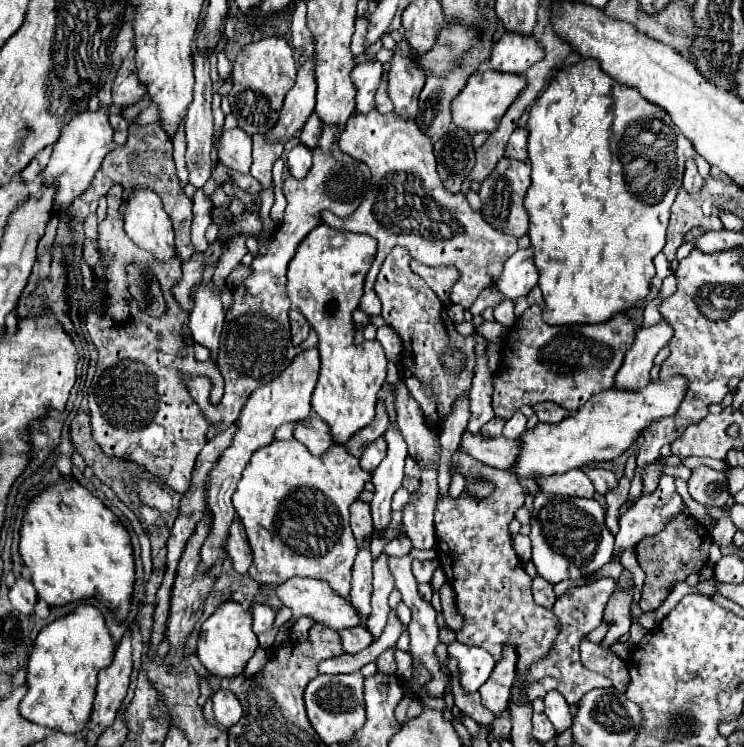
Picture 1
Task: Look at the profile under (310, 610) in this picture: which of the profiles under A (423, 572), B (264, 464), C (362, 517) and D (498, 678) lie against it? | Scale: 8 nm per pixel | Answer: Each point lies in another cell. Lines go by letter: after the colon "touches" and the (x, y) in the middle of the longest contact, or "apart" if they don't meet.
A: apart
B: touches (317, 579)
C: apart
D: apart

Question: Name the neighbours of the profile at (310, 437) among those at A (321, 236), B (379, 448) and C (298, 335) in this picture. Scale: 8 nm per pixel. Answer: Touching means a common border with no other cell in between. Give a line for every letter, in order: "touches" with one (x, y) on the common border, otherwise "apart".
A: touches (329, 428)
B: apart
C: apart

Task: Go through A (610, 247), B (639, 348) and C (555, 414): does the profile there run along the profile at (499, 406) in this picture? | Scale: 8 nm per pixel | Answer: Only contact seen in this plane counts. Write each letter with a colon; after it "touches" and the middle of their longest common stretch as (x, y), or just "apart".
A: touches (578, 324)
B: touches (623, 357)
C: touches (553, 403)

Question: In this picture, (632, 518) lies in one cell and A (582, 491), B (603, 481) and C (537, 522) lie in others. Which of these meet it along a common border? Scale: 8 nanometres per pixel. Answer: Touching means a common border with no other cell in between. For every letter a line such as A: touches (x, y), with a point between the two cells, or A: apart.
A: apart
B: apart
C: touches (613, 548)

